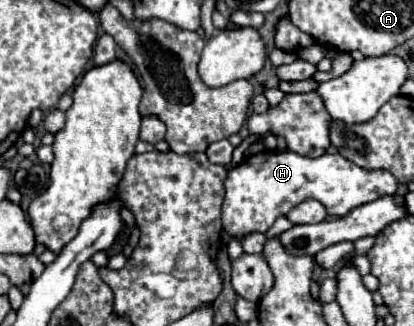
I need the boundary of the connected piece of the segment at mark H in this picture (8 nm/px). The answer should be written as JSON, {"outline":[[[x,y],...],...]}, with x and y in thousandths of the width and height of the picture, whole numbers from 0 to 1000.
{"outline":[[[628,463],[618,475],[599,475],[580,506],[551,525],[546,561],[546,610],[536,629],[536,690],[556,727],[589,733],[604,715],[643,715],[657,684],[676,660],[696,660],[705,635],[739,610],[768,610],[792,660],[826,666],[841,647],[908,617],[923,598],[952,598],[961,580],[961,555],[947,531],[913,518],[884,525],[821,469],[812,475],[773,475],[773,482],[734,482],[710,475],[710,463]]]}

